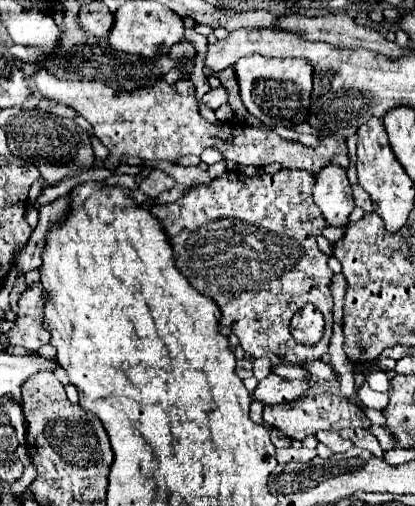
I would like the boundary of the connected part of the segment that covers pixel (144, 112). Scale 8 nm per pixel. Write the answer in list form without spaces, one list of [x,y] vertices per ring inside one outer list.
[[[38,68],[38,72],[34,74],[34,82],[36,82],[38,92],[44,98],[50,98],[54,102],[74,108],[82,118],[86,118],[92,124],[94,136],[110,152],[106,158],[106,162],[110,162],[110,164],[116,164],[122,154],[138,156],[138,158],[144,158],[146,162],[156,162],[156,160],[174,162],[178,156],[184,156],[184,154],[200,156],[206,148],[216,148],[226,162],[232,160],[234,164],[252,164],[252,166],[260,166],[260,168],[264,168],[266,164],[272,164],[272,162],[280,162],[284,168],[302,168],[302,170],[308,170],[310,174],[318,174],[326,164],[330,164],[332,156],[348,154],[346,138],[342,138],[342,136],[324,136],[324,138],[320,138],[320,144],[316,148],[308,148],[296,140],[284,140],[272,130],[262,130],[262,128],[250,126],[250,124],[224,122],[220,126],[220,124],[208,122],[206,118],[200,116],[200,112],[196,108],[194,86],[192,86],[190,78],[179,79],[174,84],[166,84],[164,80],[160,80],[156,86],[148,86],[148,88],[140,88],[140,90],[132,90],[132,92],[122,92],[122,90],[114,90],[112,86],[108,86],[104,82],[90,82],[80,76],[70,76],[70,78],[58,80],[52,74],[48,74],[44,68]]]

